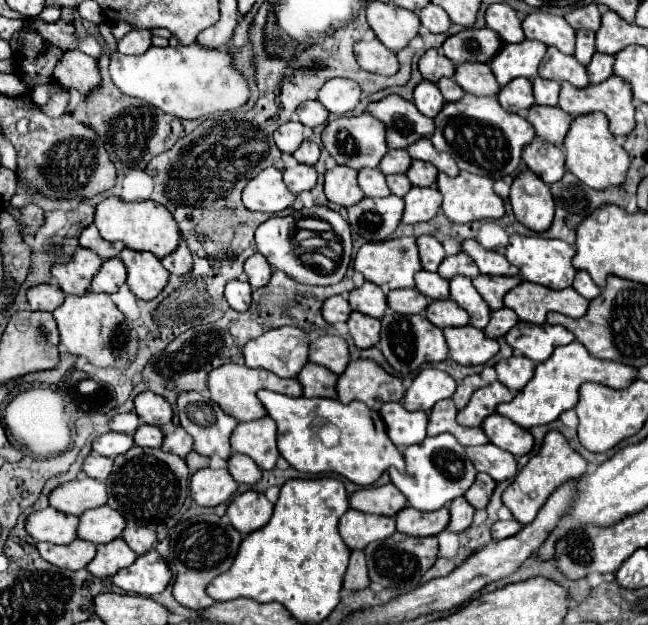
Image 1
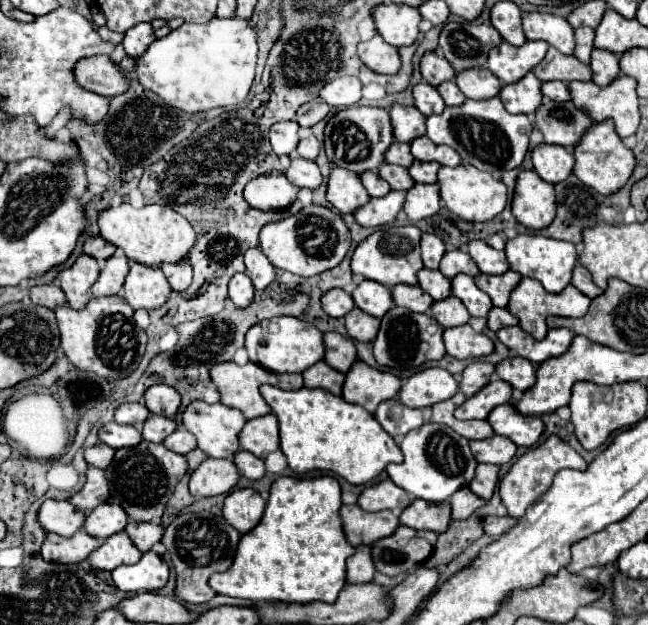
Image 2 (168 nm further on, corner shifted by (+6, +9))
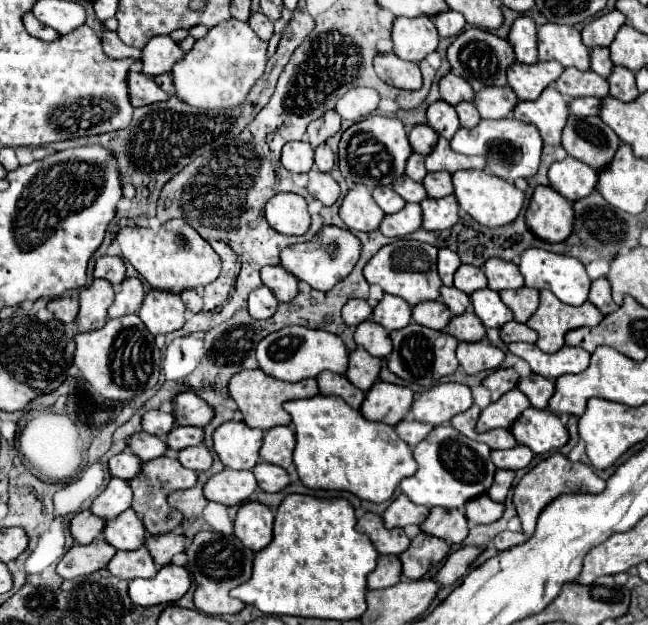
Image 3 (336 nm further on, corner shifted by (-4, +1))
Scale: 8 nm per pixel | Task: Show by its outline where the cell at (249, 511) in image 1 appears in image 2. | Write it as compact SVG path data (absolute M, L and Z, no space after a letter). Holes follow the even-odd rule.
M235 489L227 495L223 505L223 517L231 527L237 527L237 531L247 533L251 531L263 517L265 501L261 495L253 489Z

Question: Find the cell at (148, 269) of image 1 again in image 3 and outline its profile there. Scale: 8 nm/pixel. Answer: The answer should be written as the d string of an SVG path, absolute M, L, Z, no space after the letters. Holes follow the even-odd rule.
M151 289L145 295L137 315L153 335L159 335L181 329L185 323L183 313L185 313L185 303L177 293Z

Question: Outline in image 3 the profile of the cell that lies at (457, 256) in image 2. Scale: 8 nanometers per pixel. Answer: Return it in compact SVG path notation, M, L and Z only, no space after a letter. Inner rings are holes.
M461 265L455 273L455 287L461 291L467 291L467 295L471 295L473 291L487 287L487 277L481 267Z

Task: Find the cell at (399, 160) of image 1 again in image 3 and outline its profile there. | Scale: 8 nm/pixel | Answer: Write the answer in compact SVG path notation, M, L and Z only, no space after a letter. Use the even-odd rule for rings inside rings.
M413 153L409 159L407 159L407 167L405 167L405 175L411 177L413 181L421 181L427 171L425 171L425 165L423 165L423 155L419 153Z

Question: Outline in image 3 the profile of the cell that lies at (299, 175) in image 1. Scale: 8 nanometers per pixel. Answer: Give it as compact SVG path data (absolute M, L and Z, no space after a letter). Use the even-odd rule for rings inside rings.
M313 167L307 175L309 175L307 191L313 199L319 199L323 205L333 205L339 199L339 185L329 173L319 173Z

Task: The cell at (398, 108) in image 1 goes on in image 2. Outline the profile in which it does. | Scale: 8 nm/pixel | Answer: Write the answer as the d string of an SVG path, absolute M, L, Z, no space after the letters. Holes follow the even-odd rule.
M395 103L389 109L389 115L397 141L411 143L413 139L425 135L425 115L421 115L417 107L403 107Z

